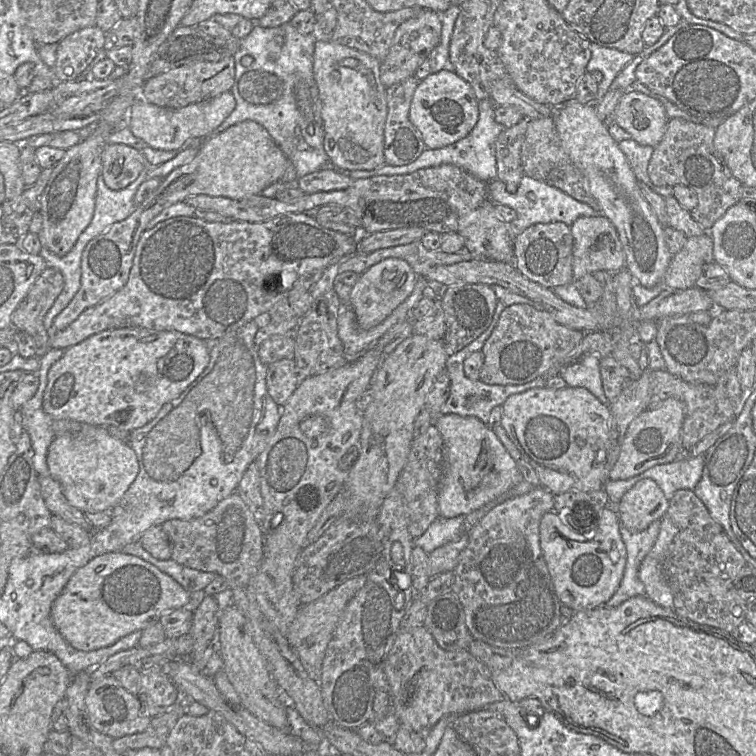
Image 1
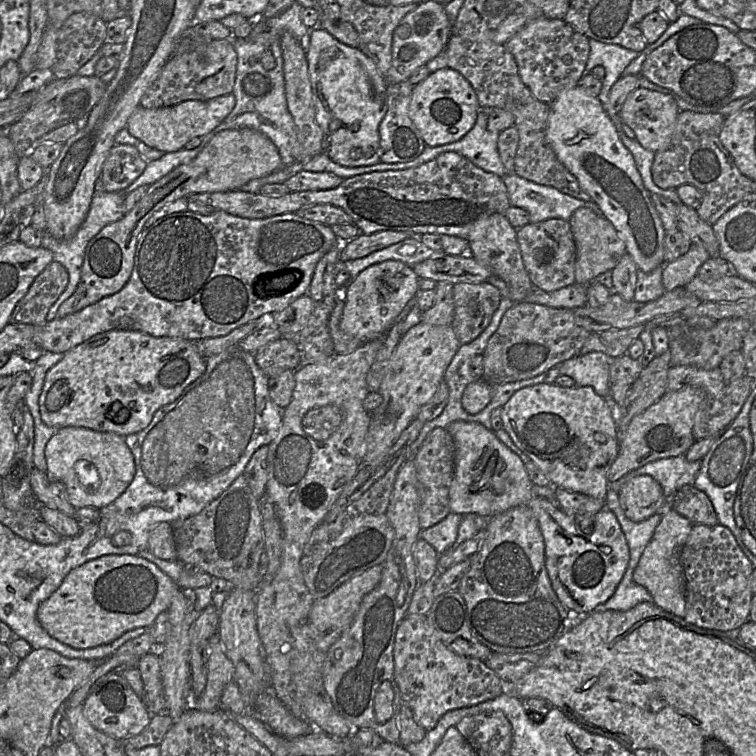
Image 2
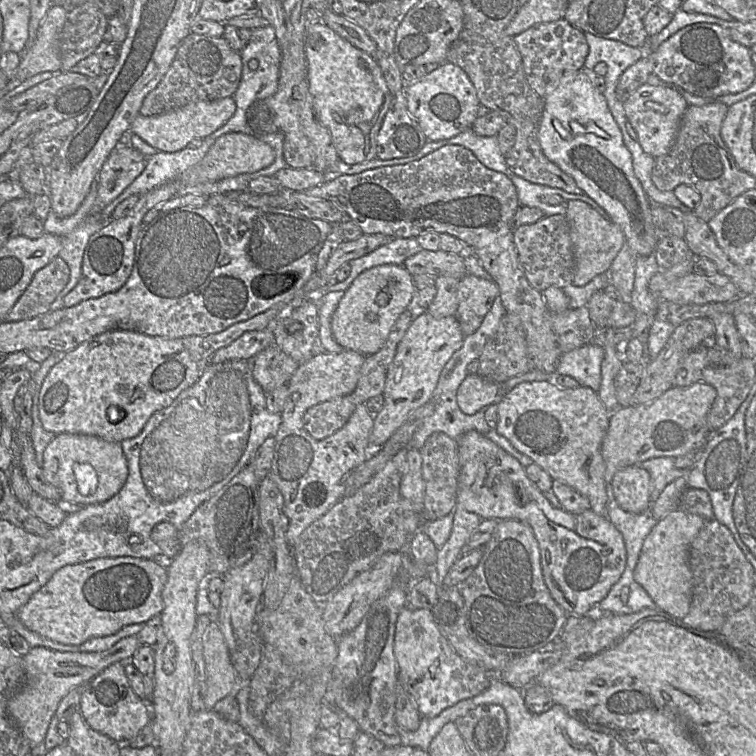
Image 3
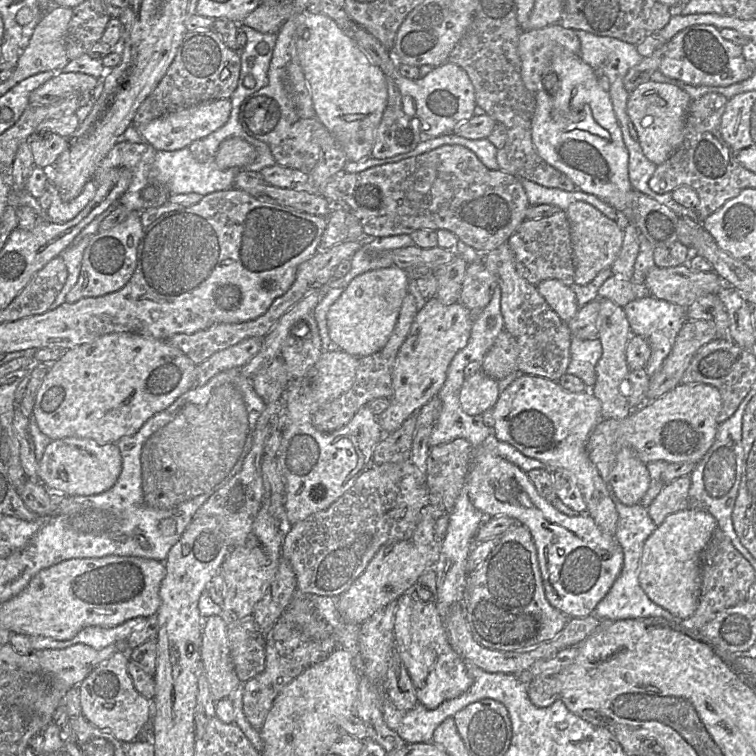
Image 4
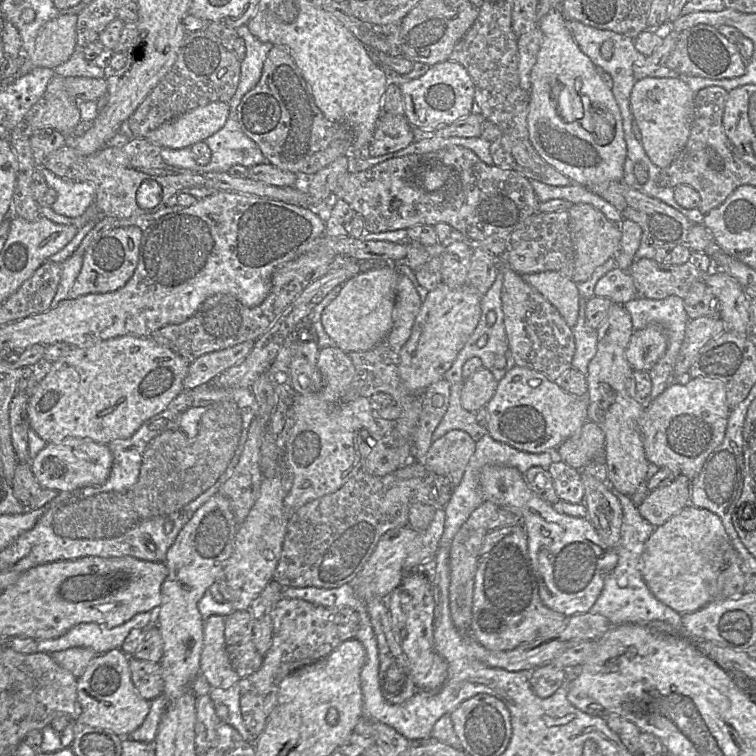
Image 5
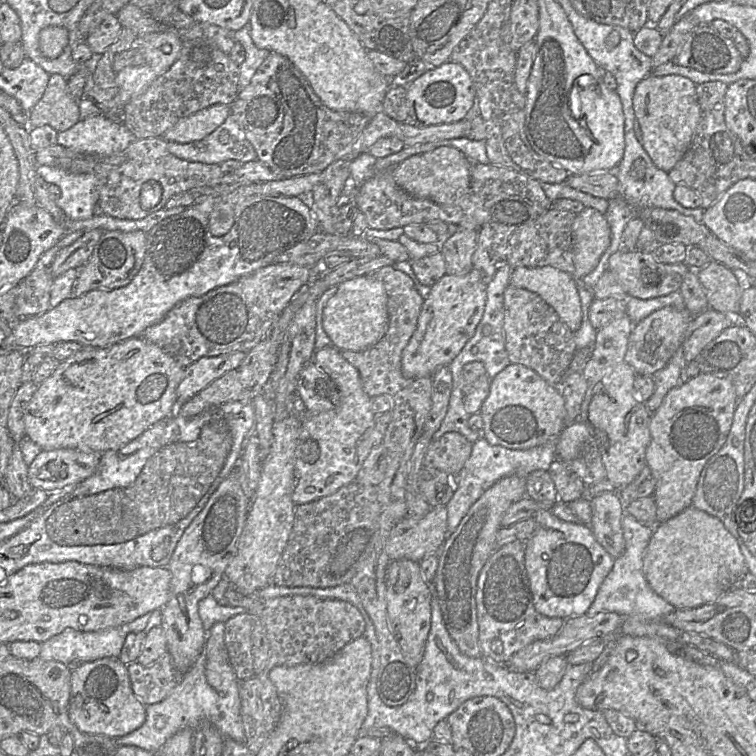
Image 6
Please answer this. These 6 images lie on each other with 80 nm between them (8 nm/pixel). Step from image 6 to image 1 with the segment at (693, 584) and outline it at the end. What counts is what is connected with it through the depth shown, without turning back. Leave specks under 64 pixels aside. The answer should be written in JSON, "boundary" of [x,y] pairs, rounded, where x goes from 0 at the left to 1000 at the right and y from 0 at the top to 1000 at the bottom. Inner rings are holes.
{"boundary":[[[882,679],[873,689],[869,713],[847,746],[844,763],[860,794],[877,804],[892,806],[890,786],[878,761],[878,743],[881,729],[899,701]]]}

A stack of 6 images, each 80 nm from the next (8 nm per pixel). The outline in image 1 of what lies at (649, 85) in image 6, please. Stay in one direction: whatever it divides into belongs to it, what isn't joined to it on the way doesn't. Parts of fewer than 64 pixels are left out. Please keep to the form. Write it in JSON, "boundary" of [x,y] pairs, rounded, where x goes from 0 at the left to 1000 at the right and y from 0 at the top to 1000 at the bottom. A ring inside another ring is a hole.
{"boundary":[[[844,120],[825,122],[813,144],[812,161],[852,193],[872,190],[885,159],[872,131]]]}

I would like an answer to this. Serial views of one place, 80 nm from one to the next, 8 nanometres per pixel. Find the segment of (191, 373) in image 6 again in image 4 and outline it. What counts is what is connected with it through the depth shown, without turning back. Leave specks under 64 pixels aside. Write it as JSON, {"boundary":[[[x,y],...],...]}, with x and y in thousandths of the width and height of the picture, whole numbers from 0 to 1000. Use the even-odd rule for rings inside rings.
{"boundary":[[[328,446],[311,456],[284,466],[261,483],[258,511],[270,509],[290,492],[317,487],[343,466],[347,452],[345,446]]]}

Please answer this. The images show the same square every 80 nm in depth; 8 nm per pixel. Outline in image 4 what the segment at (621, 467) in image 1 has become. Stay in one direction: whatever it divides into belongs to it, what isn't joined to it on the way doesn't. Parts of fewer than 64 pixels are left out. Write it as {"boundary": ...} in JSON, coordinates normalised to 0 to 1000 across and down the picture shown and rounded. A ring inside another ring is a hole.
{"boundary":[[[901,505],[877,524],[854,530],[824,554],[795,554],[778,579],[775,598],[800,638],[806,638],[815,602],[825,591],[836,594],[852,614],[870,608],[922,614],[946,582],[954,540],[955,528],[947,512]]]}

